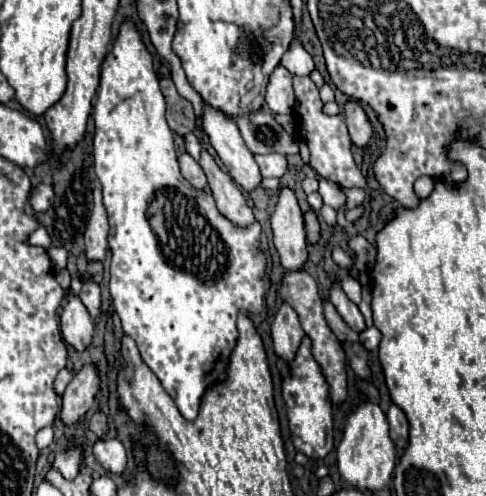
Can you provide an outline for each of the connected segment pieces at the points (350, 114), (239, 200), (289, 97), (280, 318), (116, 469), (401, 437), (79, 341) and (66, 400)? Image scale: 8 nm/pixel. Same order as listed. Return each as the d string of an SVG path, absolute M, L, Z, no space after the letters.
M347 100L345 116L347 116L347 128L349 128L353 144L365 146L369 142L369 138L373 136L373 126L371 126L363 106L357 100Z
M201 148L199 166L207 174L207 180L209 180L209 186L211 186L211 192L213 192L219 212L237 226L249 226L251 222L255 222L255 216L253 216L251 208L247 206L241 188L221 168L221 164L215 160L211 150Z
M281 64L273 70L267 82L267 94L265 102L271 108L273 114L291 114L295 96L293 96L293 86L291 86L291 74L285 70Z
M285 302L275 312L271 336L273 336L273 346L275 346L277 356L291 362L293 356L297 354L297 348L299 348L305 332L301 330L301 322L297 318L297 312Z
M99 440L93 446L93 454L99 460L99 464L111 472L111 474L121 474L127 468L127 454L125 448L119 440Z
M393 404L387 412L387 422L391 428L391 440L395 442L395 446L407 448L407 444L409 444L409 422L407 422L403 410Z
M65 290L61 312L61 334L75 350L85 350L93 338L93 320L73 290Z
M85 364L65 388L59 414L61 420L65 424L79 422L85 416L85 412L93 406L97 390L99 390L99 370L95 364Z

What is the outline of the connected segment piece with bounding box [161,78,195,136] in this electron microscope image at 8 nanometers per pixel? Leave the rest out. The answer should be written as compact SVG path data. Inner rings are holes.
M171 78L161 80L161 90L163 90L165 102L167 102L167 124L169 124L169 128L173 132L177 132L179 136L193 132L195 114L193 114L191 102L187 102L185 98L179 96Z

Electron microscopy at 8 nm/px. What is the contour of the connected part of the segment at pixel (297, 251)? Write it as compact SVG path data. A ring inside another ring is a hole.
M281 188L275 212L271 216L273 242L281 256L281 266L303 266L307 252L307 238L303 228L303 214L291 188Z

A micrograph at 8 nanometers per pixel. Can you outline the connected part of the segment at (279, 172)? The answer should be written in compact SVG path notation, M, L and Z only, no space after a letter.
M257 154L255 156L257 164L259 164L259 170L261 174L267 178L267 176L273 176L273 178L281 178L287 170L287 160L283 154Z

